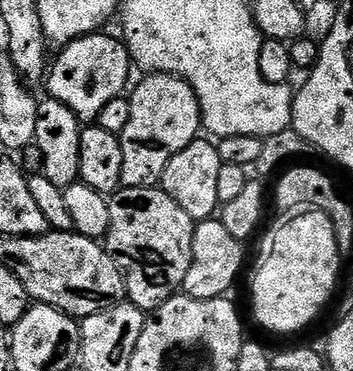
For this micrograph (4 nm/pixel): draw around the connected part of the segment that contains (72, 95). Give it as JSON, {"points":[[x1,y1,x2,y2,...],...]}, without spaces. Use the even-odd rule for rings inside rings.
{"points":[[104,35,83,36,63,45,59,49,60,57,53,64,51,61,50,71,46,76,47,95,69,108,81,122,99,121,102,106,106,106,106,102,121,99,129,87,128,53,119,39,111,40],[124,87,126,87,125,92]]}

